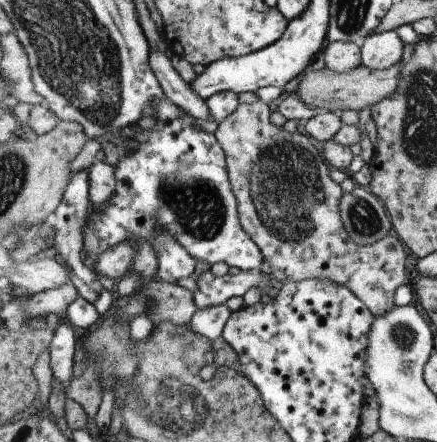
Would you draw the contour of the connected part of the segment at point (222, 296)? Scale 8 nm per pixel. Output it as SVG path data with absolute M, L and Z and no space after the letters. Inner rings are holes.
M261 269L242 271L237 274L216 276L212 270L203 272L196 280L197 289L193 292L199 310L218 305L226 305L232 297L242 297L254 287L268 288L272 276Z

